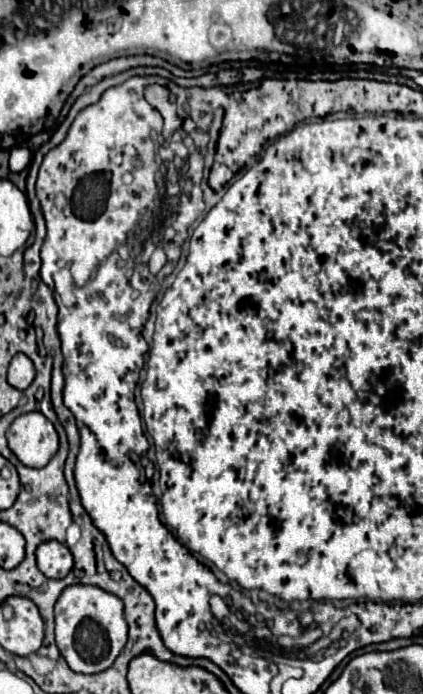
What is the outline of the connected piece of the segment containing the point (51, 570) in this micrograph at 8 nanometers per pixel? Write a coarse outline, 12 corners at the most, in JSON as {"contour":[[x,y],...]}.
{"contour":[[56,540],[38,546],[44,576],[66,578],[74,566],[68,546]]}

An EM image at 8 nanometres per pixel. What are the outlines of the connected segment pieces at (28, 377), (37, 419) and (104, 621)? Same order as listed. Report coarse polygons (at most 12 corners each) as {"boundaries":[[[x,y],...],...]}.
{"boundaries":[[[16,354],[8,368],[8,384],[26,390],[36,370],[26,354]],[[42,412],[18,416],[8,446],[28,468],[44,468],[58,434]],[[68,586],[56,646],[78,674],[108,670],[128,642],[118,596]]]}

